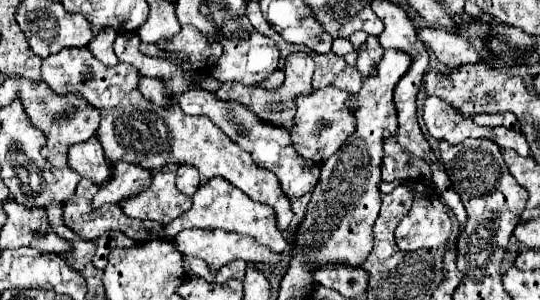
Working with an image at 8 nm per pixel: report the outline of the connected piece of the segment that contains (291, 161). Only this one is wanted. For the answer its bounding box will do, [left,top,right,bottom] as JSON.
[178,89,320,199]

